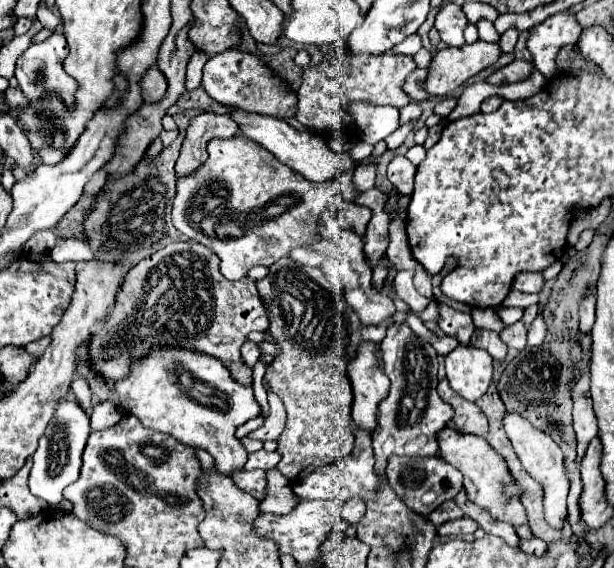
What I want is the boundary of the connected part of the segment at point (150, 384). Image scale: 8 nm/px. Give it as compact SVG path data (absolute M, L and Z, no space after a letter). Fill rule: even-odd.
M152 347L144 359L130 363L128 377L116 381L114 391L122 409L138 417L144 427L208 451L222 473L230 475L234 469L244 467L248 455L236 437L236 429L254 419L260 405L254 399L253 388L236 383L220 359L182 347Z

